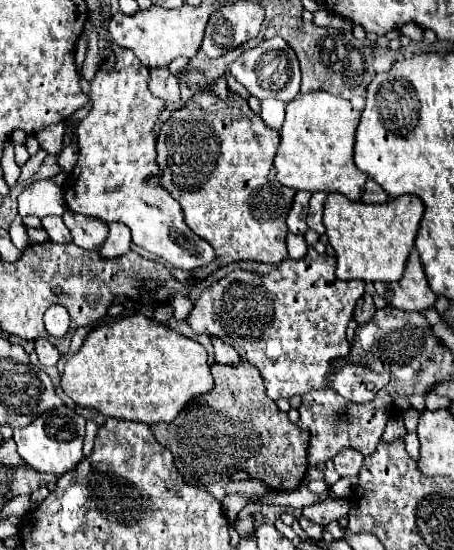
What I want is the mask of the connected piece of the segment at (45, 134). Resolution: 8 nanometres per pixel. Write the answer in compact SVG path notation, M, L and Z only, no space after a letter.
M59 122L59 124L47 126L45 130L37 132L35 138L39 140L39 146L43 150L47 150L49 154L59 154L61 152L61 142L63 142L63 130L65 130L65 124Z

